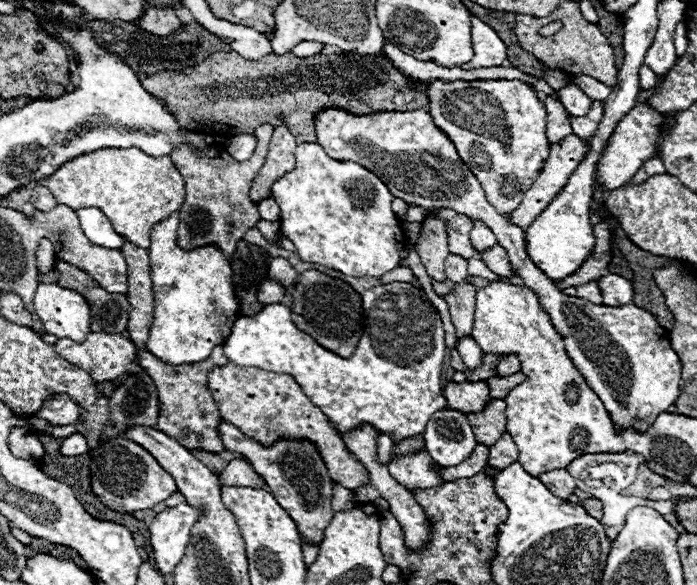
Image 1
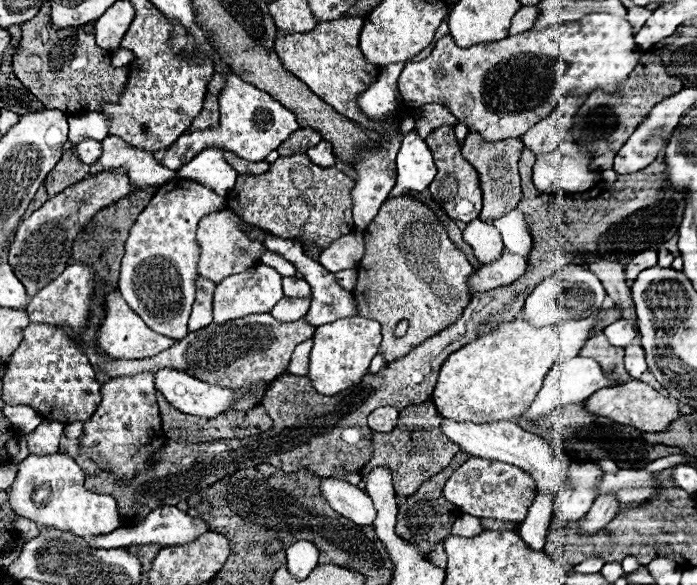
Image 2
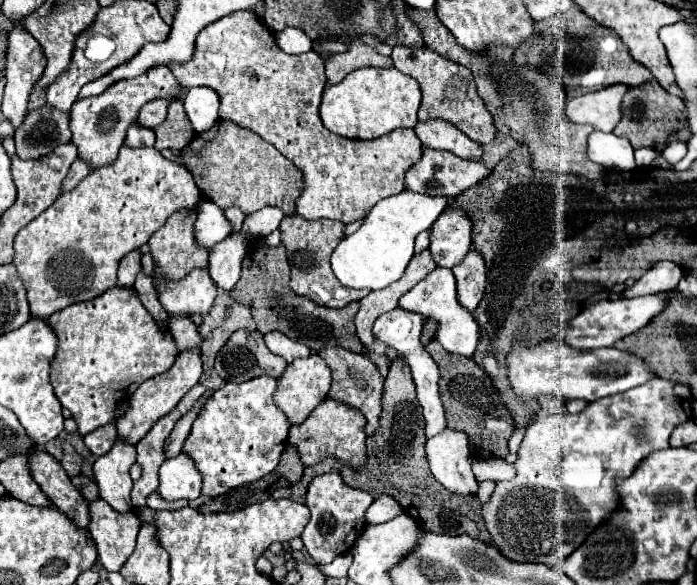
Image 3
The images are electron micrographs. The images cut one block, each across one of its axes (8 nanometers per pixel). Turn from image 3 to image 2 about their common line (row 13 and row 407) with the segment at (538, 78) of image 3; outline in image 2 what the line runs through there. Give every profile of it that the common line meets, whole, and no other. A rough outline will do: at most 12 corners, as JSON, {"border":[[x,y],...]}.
{"border":[[430,402],[400,412],[398,426],[372,432],[366,478],[392,472],[402,504],[450,464],[460,448],[440,430]]}

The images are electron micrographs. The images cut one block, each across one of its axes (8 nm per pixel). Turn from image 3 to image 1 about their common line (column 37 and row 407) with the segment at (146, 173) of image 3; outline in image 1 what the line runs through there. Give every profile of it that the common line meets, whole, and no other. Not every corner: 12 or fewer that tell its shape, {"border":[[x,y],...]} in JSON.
{"border":[[228,362],[208,386],[224,422],[318,446],[336,484],[366,468],[290,378]]}

